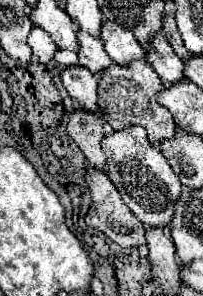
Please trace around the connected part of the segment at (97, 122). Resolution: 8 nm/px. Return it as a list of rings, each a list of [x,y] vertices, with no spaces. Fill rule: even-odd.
[[[74,110],[68,120],[66,132],[78,144],[90,166],[98,166],[98,170],[106,172],[106,156],[100,148],[100,140],[104,136],[102,118],[94,112]]]

